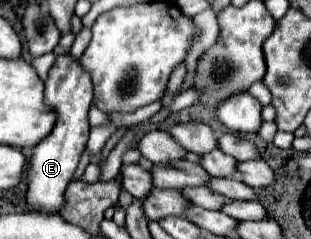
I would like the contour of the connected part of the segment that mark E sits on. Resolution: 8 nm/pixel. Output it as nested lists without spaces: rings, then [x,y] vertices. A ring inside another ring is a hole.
[[[58,55],[52,65],[44,89],[46,105],[56,113],[56,123],[48,137],[44,137],[32,151],[28,161],[28,189],[26,189],[26,205],[30,211],[58,213],[66,203],[66,187],[72,181],[72,175],[80,163],[80,155],[84,153],[88,141],[88,109],[92,103],[92,81],[90,75],[82,69],[78,61],[70,55]]]

